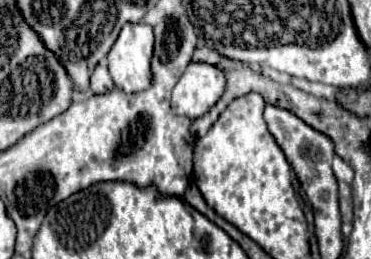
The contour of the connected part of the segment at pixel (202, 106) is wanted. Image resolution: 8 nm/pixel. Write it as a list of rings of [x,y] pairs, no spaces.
[[[191,61],[173,89],[171,105],[177,115],[197,119],[205,115],[223,95],[225,75],[219,67]]]

